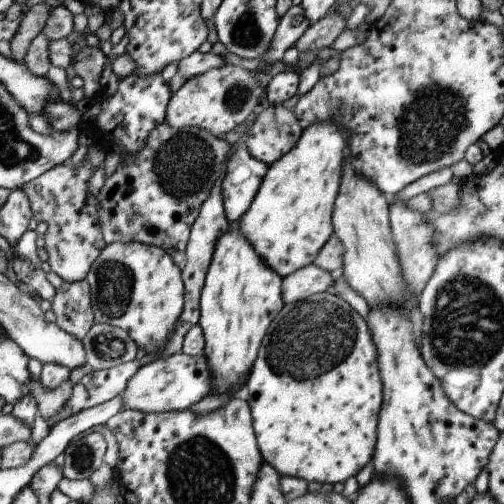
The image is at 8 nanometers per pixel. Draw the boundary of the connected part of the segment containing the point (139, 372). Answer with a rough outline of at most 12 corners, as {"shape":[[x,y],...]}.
{"shape":[[173,353],[140,366],[123,409],[184,411],[211,394],[202,356]]}

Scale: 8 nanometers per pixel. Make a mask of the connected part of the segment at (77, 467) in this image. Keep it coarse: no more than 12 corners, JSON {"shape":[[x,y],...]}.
{"shape":[[101,433],[74,436],[62,452],[62,476],[89,478],[104,462]]}

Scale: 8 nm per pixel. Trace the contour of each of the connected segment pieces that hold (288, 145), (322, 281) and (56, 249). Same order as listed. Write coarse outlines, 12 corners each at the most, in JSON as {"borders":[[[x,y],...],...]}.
{"borders":[[[270,105],[248,123],[245,148],[267,166],[302,135],[297,118]],[[313,263],[281,279],[281,296],[294,303],[328,292],[335,274]],[[59,163],[20,186],[46,262],[85,279],[106,245],[93,172]]]}

